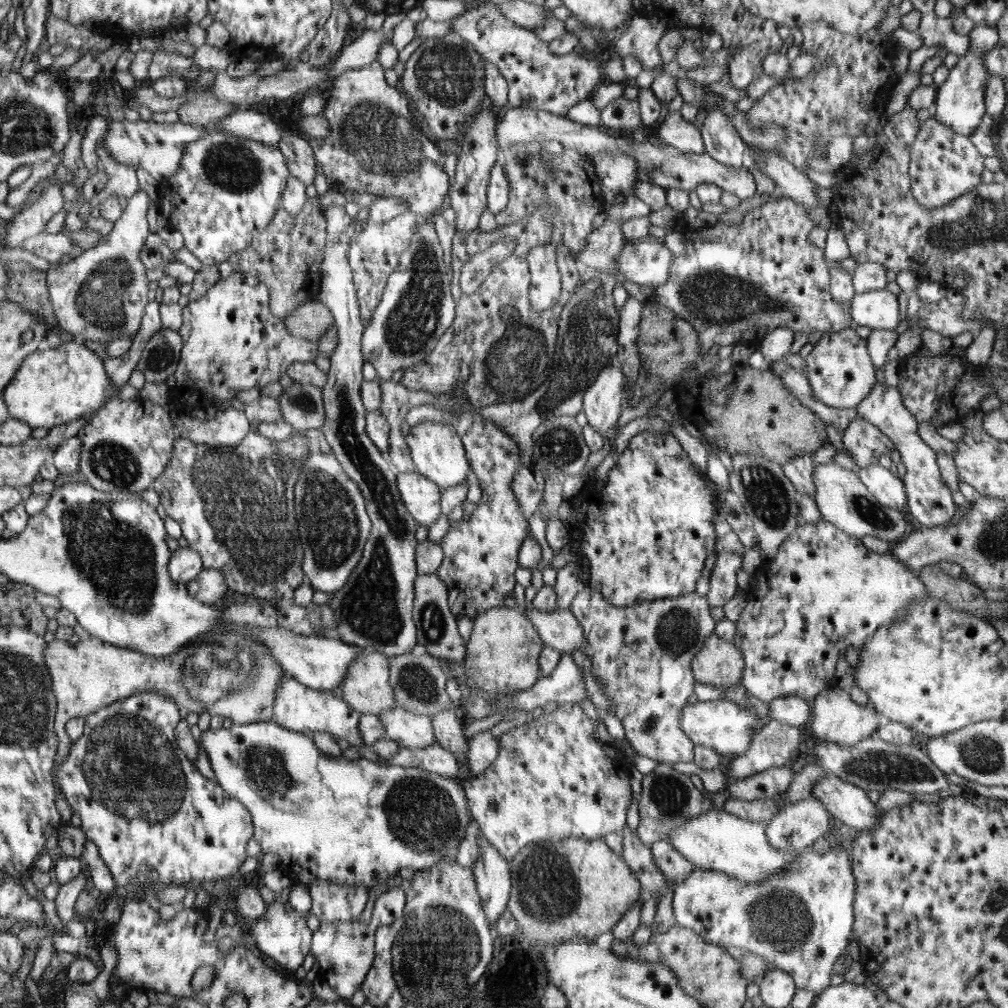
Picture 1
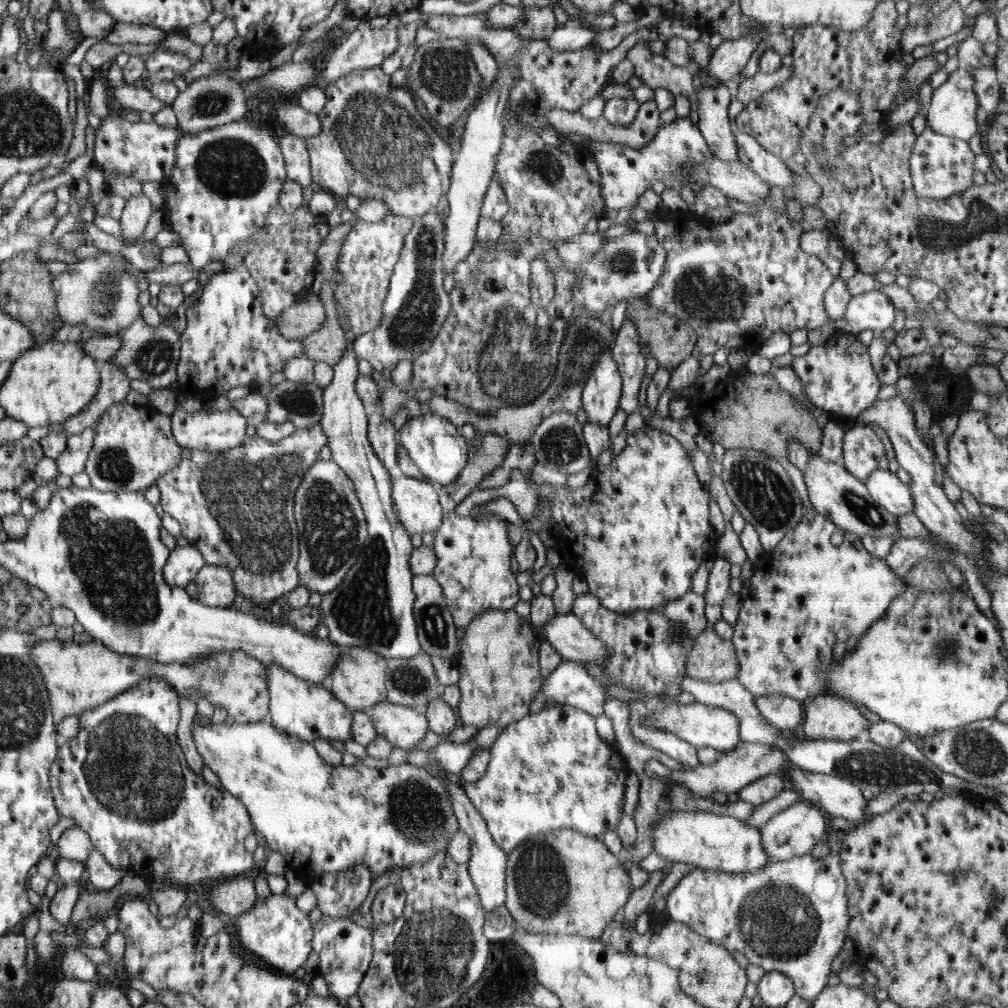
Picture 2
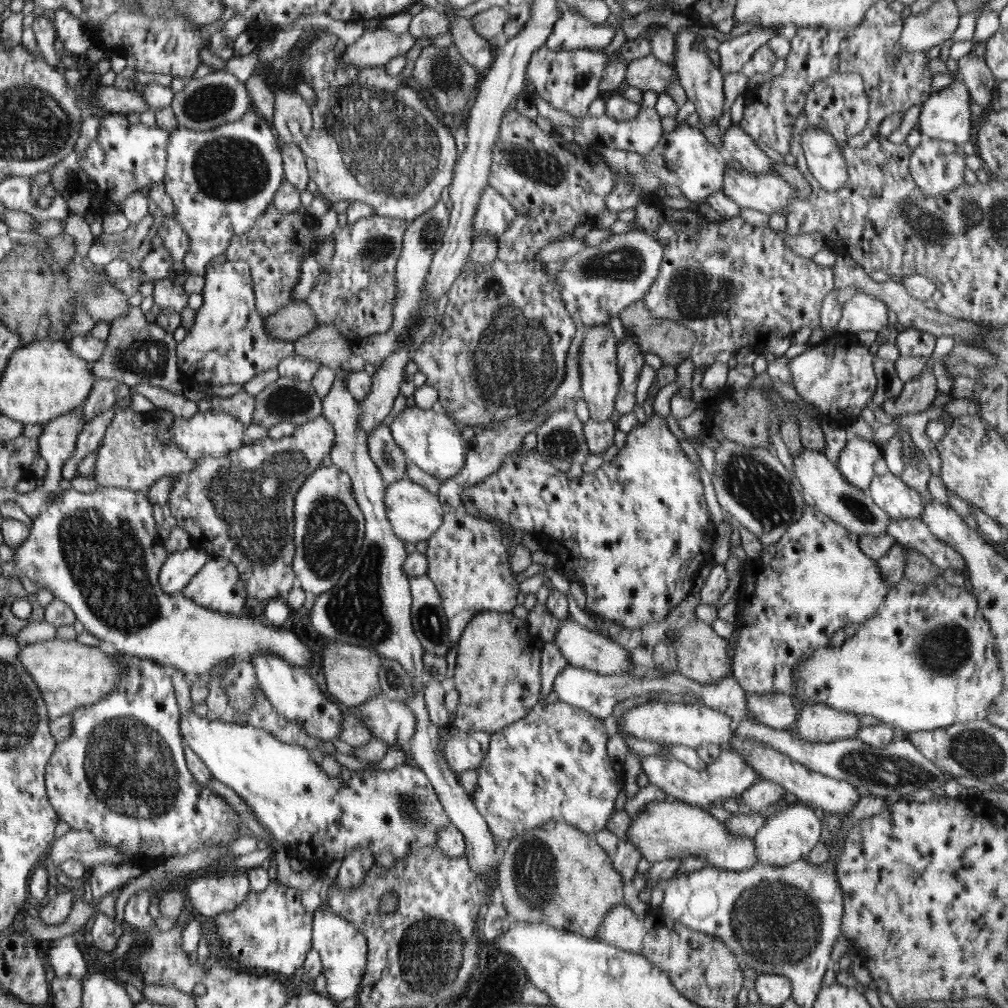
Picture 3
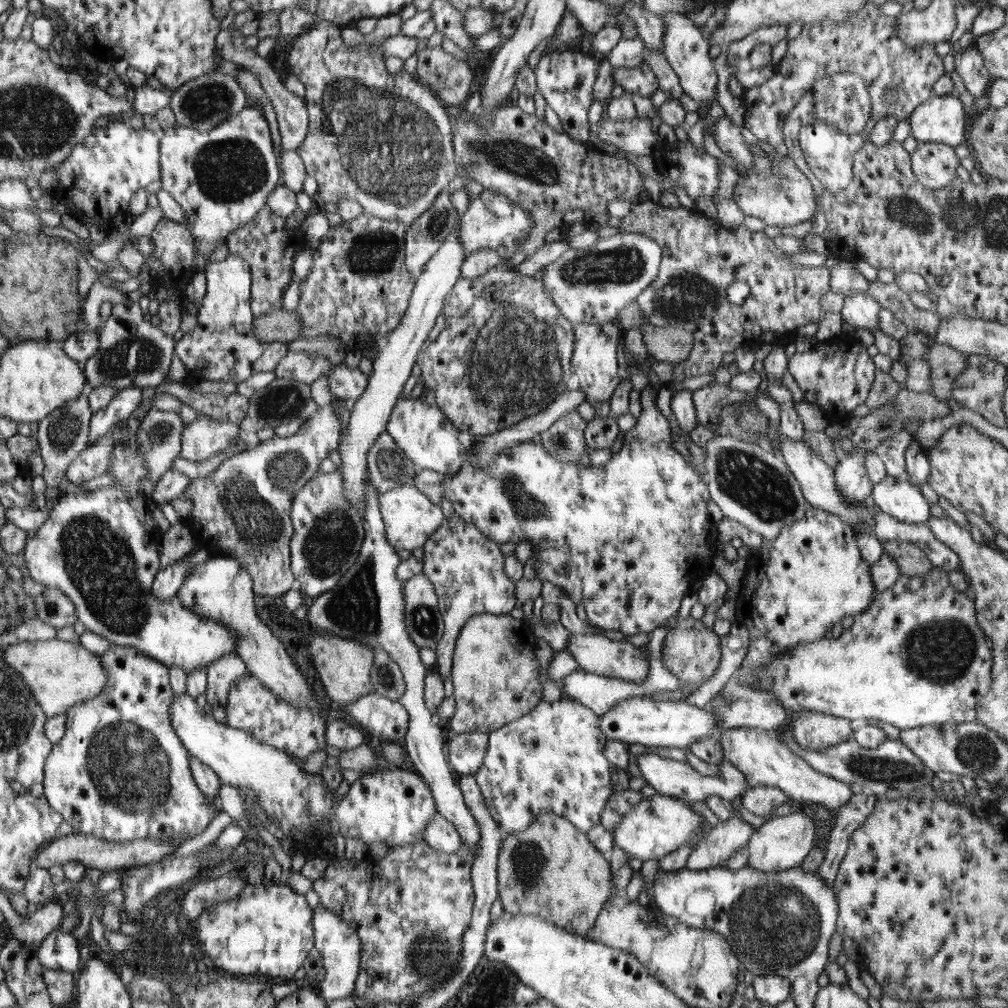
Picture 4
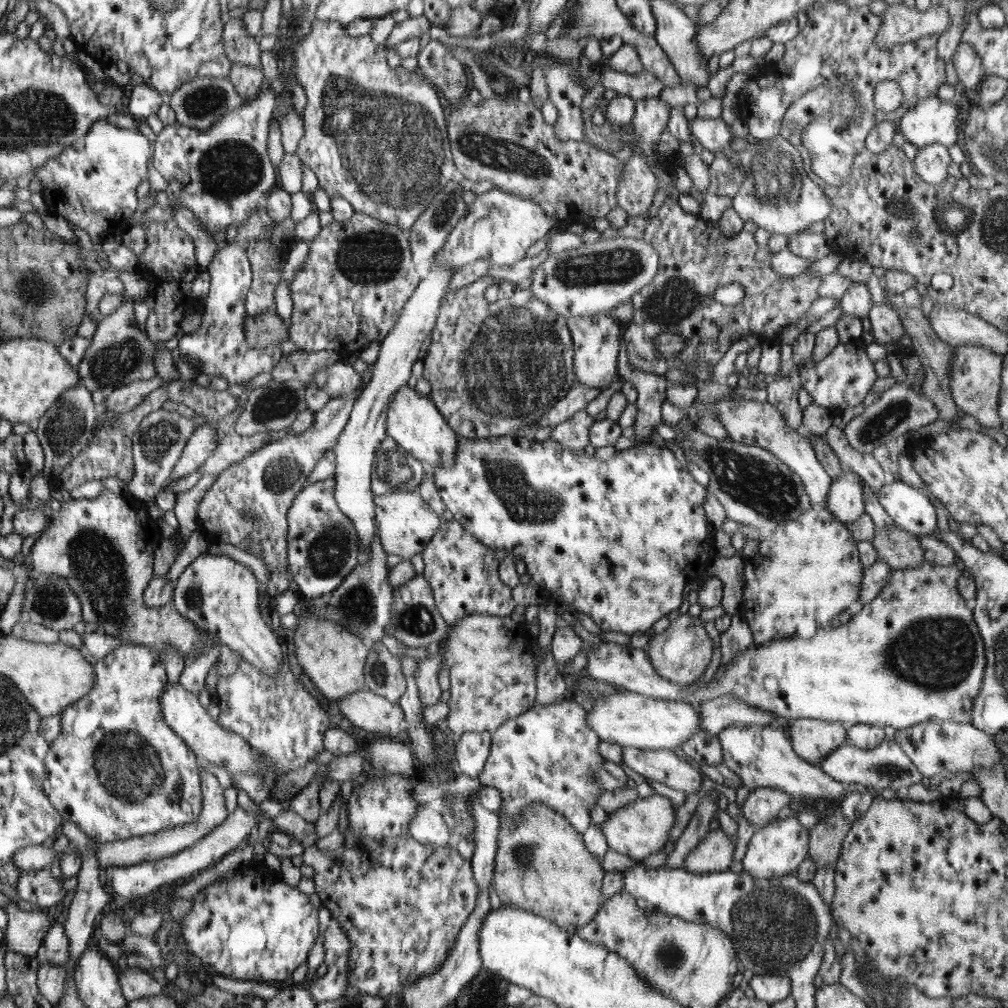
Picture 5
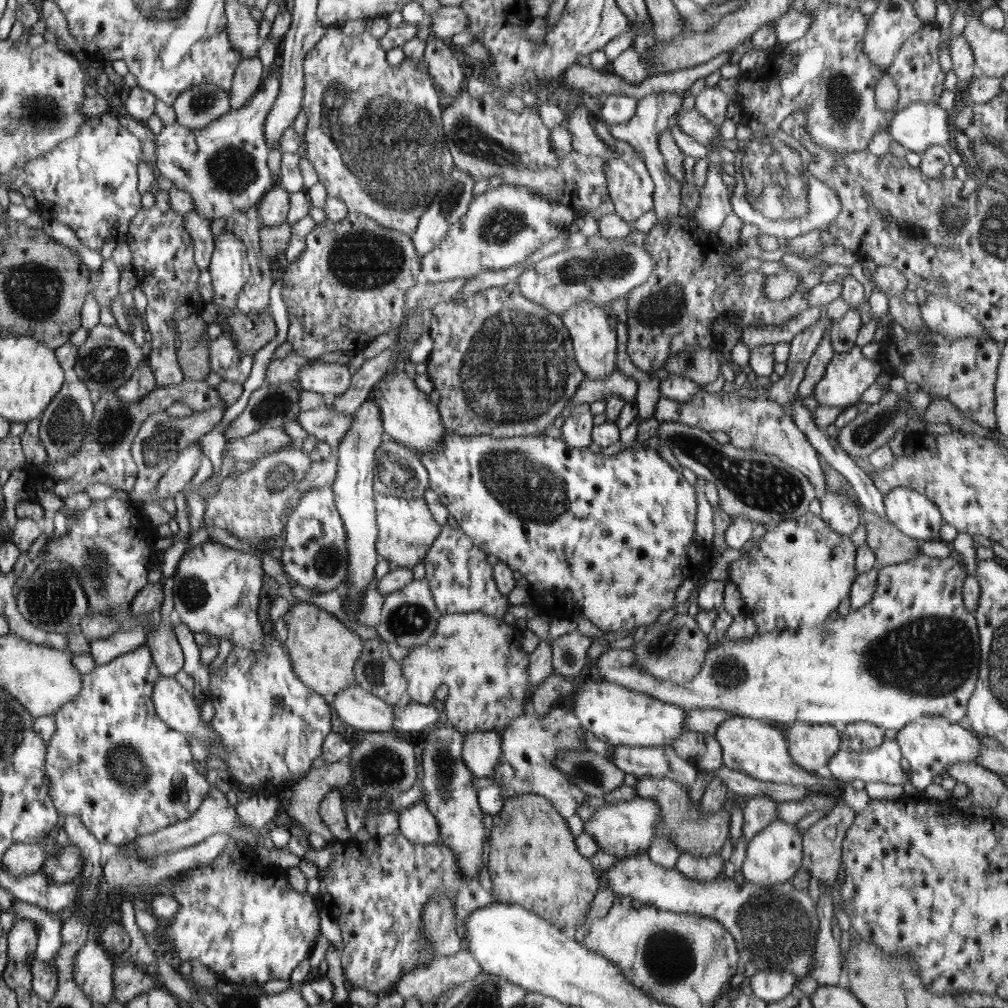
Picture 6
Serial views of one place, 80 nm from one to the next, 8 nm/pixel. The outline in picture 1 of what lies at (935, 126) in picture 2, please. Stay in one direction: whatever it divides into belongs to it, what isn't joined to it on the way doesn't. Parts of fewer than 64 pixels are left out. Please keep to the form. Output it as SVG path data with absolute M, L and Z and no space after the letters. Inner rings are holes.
M977 21L973 31L969 34L970 46L967 53L951 68L946 81L937 88L934 104L937 109L935 117L955 133L970 136L982 120L986 110L985 88L990 75L985 65L985 54L992 50L1001 40L997 27L992 27L984 21Z

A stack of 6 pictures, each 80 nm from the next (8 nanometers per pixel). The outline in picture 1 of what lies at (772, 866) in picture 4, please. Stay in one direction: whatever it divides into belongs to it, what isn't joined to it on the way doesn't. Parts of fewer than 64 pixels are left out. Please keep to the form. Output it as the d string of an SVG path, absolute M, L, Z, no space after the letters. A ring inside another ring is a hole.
M812 794L784 807L765 823L766 836L774 848L798 854L827 835L831 827L832 817Z

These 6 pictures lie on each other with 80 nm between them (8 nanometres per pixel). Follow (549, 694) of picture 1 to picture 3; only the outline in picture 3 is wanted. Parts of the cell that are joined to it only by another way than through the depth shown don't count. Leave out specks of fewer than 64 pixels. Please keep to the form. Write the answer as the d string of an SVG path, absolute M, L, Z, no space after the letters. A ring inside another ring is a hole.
M570 665L566 666L566 668L560 671L560 674L556 676L552 689L554 693L558 695L559 701L586 710L586 713L598 719L609 721L614 706L634 696L634 692L636 692L636 682L638 682L636 677L632 678L632 676L626 676L626 674L610 674L606 676L586 670L586 668L578 668Z

